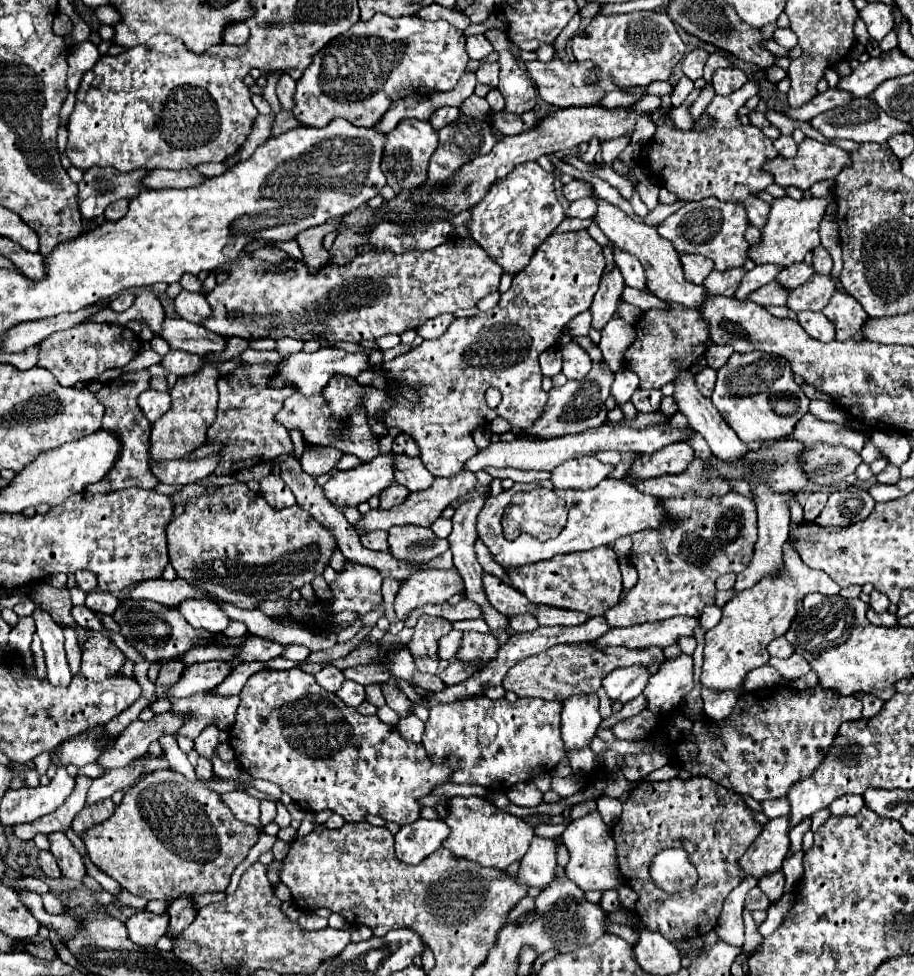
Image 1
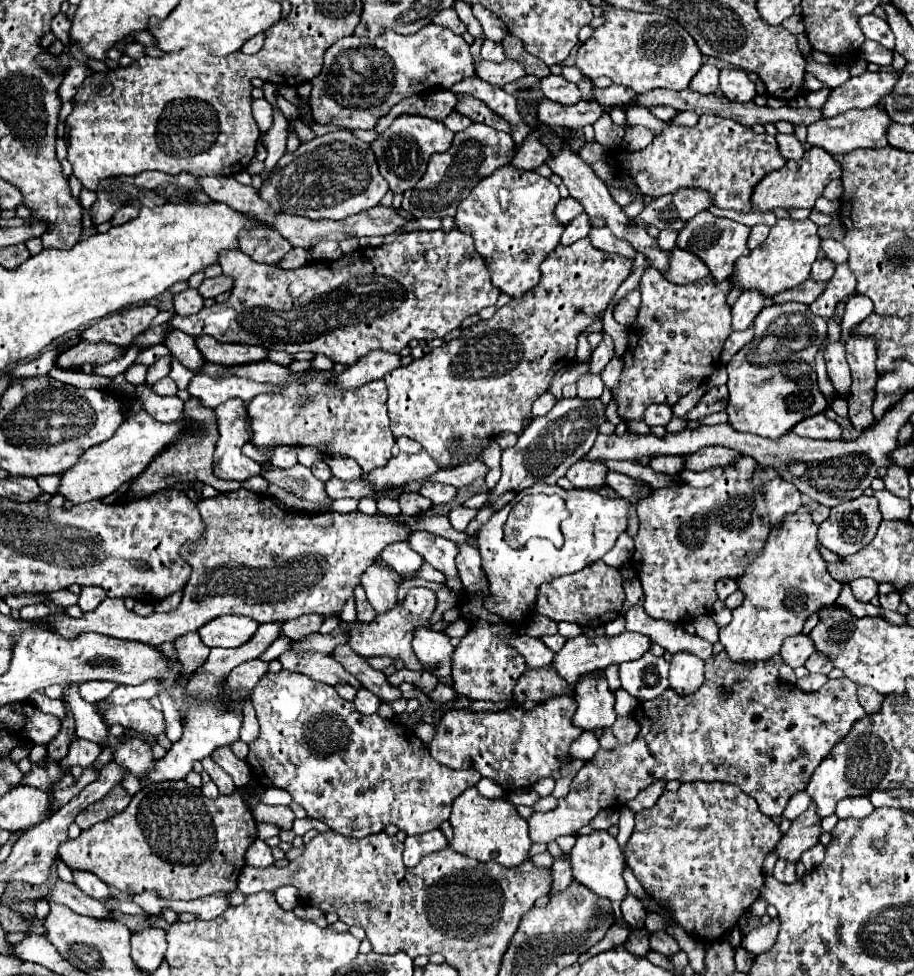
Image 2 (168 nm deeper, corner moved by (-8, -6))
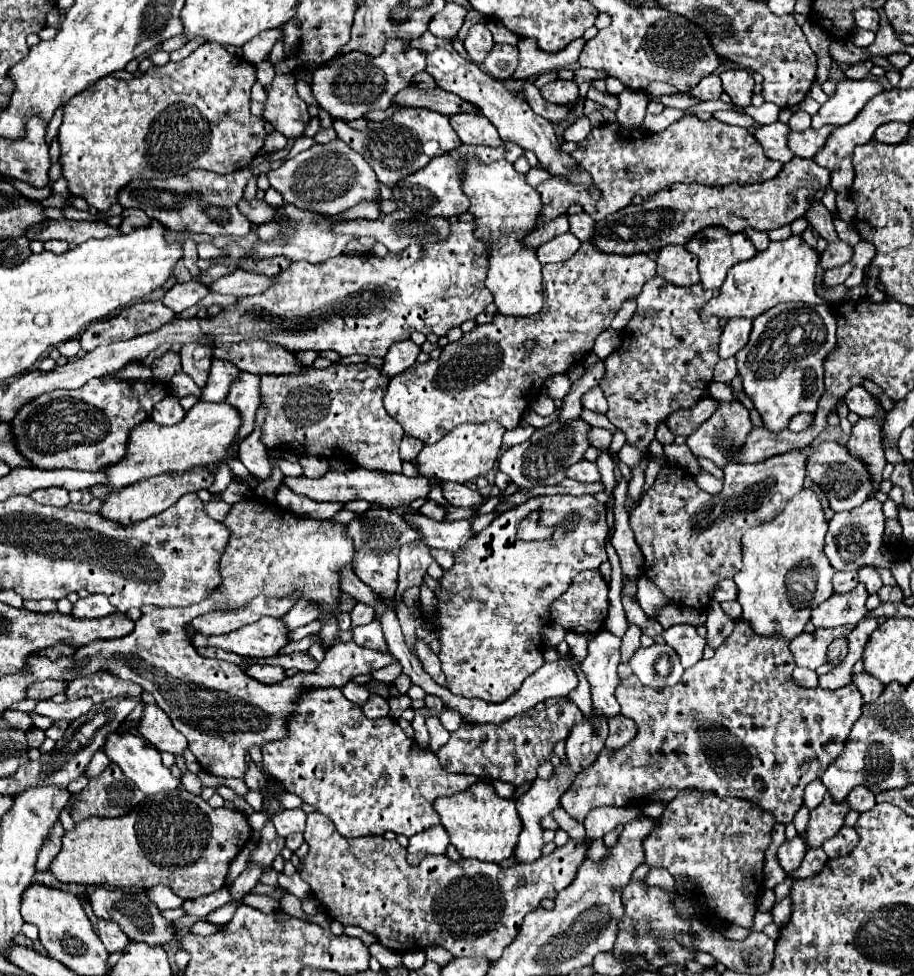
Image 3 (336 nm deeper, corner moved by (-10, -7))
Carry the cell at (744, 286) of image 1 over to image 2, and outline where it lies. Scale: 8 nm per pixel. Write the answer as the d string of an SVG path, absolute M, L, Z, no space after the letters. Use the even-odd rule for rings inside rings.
M742 292L736 304L732 306L732 330L746 330L750 328L756 314L764 308L766 300L758 292Z

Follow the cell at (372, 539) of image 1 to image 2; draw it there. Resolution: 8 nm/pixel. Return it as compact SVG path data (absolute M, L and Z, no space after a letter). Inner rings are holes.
M408 540L404 542L398 542L398 544L388 544L384 550L382 550L382 556L380 556L390 568L394 568L402 578L416 578L418 576L418 570L420 566L424 564L424 558L410 550L410 544Z

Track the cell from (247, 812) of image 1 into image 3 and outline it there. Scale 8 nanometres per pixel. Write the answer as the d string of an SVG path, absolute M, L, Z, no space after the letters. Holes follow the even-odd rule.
M282 809L272 815L272 823L276 833L282 837L288 837L290 833L296 833L296 831L302 833L306 823L306 813L302 809Z

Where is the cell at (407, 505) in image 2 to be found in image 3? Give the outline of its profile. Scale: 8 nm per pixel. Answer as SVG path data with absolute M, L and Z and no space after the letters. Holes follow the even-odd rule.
M428 499L428 501L420 507L420 513L422 513L422 515L426 515L426 517L430 517L430 519L434 519L434 521L442 521L446 511L444 511L444 507L442 507L442 505L438 505L436 501Z

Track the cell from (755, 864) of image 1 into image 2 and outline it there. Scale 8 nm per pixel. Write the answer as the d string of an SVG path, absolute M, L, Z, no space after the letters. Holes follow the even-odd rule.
M812 802L810 808L792 822L790 830L782 836L782 840L774 848L778 858L784 858L788 862L798 862L804 850L810 850L820 842L822 834L820 822L822 818L814 812L814 802Z

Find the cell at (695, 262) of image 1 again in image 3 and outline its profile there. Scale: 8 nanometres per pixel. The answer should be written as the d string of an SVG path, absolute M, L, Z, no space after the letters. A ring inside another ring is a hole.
M666 245L656 257L658 275L672 285L694 285L700 281L698 257L688 253L682 245Z

